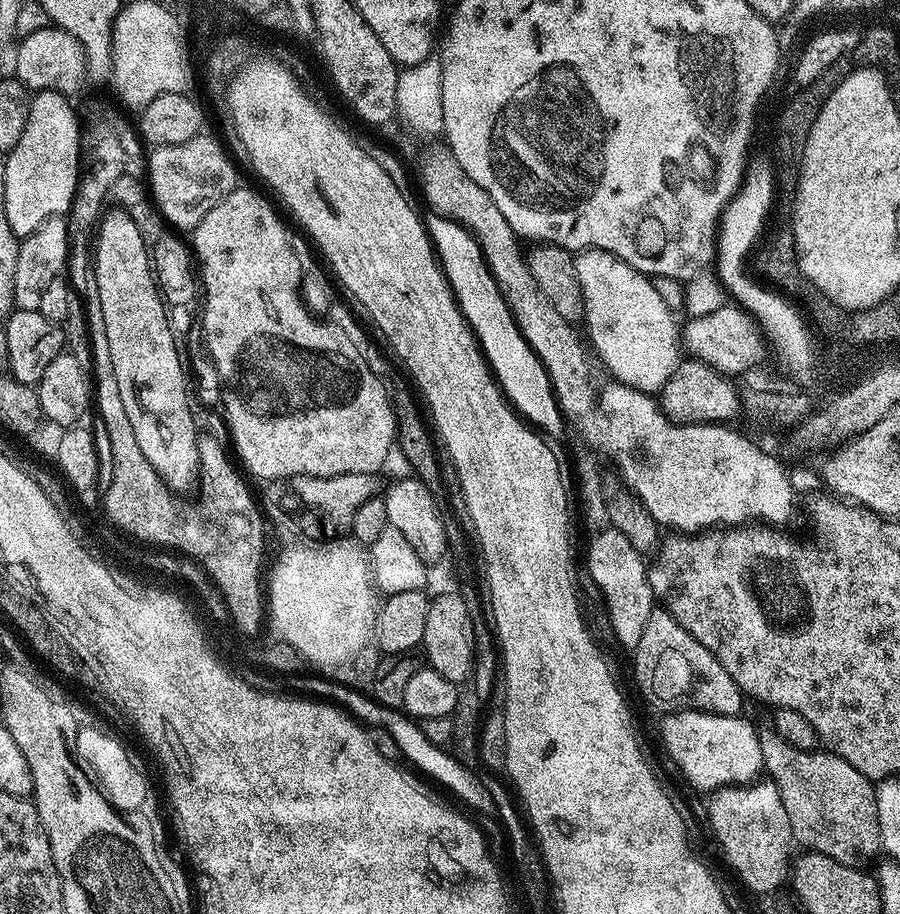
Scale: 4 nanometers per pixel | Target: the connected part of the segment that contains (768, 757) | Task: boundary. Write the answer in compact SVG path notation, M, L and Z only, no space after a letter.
M759 729L759 746L762 749L763 769L767 777L775 782L786 809L793 841L811 852L822 853L840 864L850 867L865 867L883 849L881 824L878 822L876 784L868 780L850 762L827 750L798 750L775 729Z

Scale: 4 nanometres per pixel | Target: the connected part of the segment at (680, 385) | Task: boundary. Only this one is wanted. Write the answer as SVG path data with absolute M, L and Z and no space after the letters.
M684 358L676 373L665 383L658 393L658 403L661 412L673 424L715 424L717 422L732 422L742 408L742 400L736 396L736 388L729 377L715 372L708 364L703 364L695 358Z

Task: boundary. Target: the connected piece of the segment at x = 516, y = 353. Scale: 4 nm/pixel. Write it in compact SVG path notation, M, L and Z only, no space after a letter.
M433 212L427 215L424 218L425 228L437 261L501 391L521 417L538 427L547 437L561 439L566 420L556 401L548 372L521 334L508 303L494 282L481 248L460 224Z

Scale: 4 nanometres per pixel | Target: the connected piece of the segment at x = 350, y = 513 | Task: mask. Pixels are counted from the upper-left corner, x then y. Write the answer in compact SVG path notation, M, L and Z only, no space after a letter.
M370 472L291 477L287 485L296 488L296 496L300 496L300 508L295 510L296 520L300 520L300 524L304 524L308 532L312 532L312 540L320 539L316 532L319 532L324 540L335 540L341 534L351 533L354 514L358 514L358 506L373 499L381 491L380 478L379 475Z

